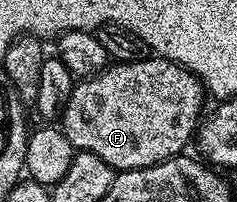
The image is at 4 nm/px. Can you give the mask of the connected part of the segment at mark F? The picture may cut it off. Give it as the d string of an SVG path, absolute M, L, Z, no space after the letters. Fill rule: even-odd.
M151 55L140 62L109 64L98 75L77 80L58 121L66 139L70 139L79 152L92 152L113 171L141 169L181 156L187 150L184 148L191 137L193 140L205 112L204 97L206 90L203 83L185 65Z

